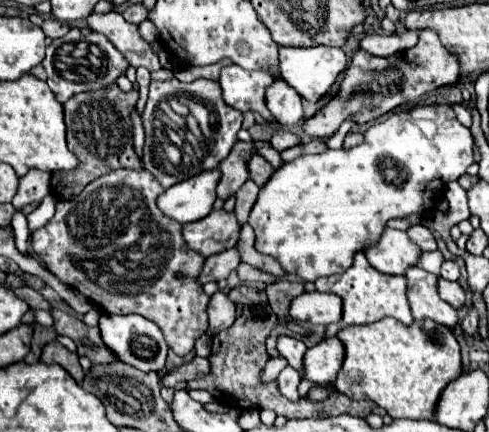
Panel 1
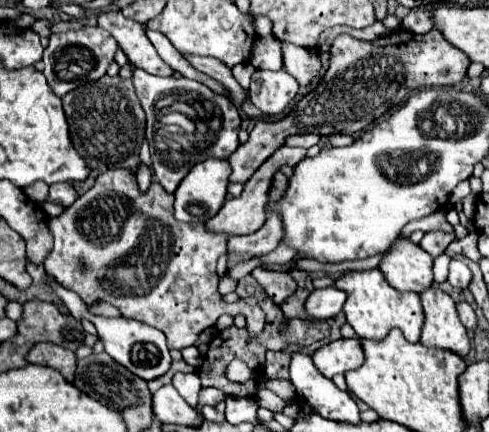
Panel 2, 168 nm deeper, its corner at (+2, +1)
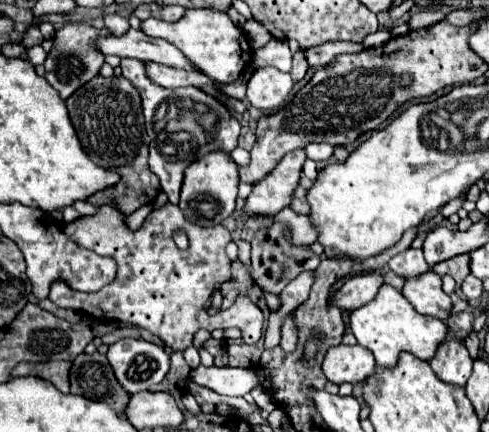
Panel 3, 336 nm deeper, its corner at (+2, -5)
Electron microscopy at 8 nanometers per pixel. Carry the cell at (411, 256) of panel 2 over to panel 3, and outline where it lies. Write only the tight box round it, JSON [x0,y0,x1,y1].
[403,270,453,320]

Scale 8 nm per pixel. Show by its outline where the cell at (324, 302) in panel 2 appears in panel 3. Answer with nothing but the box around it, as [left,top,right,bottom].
[335,272,385,310]

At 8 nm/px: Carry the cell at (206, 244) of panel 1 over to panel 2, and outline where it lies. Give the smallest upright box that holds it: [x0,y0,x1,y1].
[205,146,307,236]

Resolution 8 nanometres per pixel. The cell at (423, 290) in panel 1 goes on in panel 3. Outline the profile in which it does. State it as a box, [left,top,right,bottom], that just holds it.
[431,336,473,386]

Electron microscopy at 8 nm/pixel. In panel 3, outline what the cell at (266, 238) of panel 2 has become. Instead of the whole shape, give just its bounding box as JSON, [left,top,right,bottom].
[275,208,319,244]

